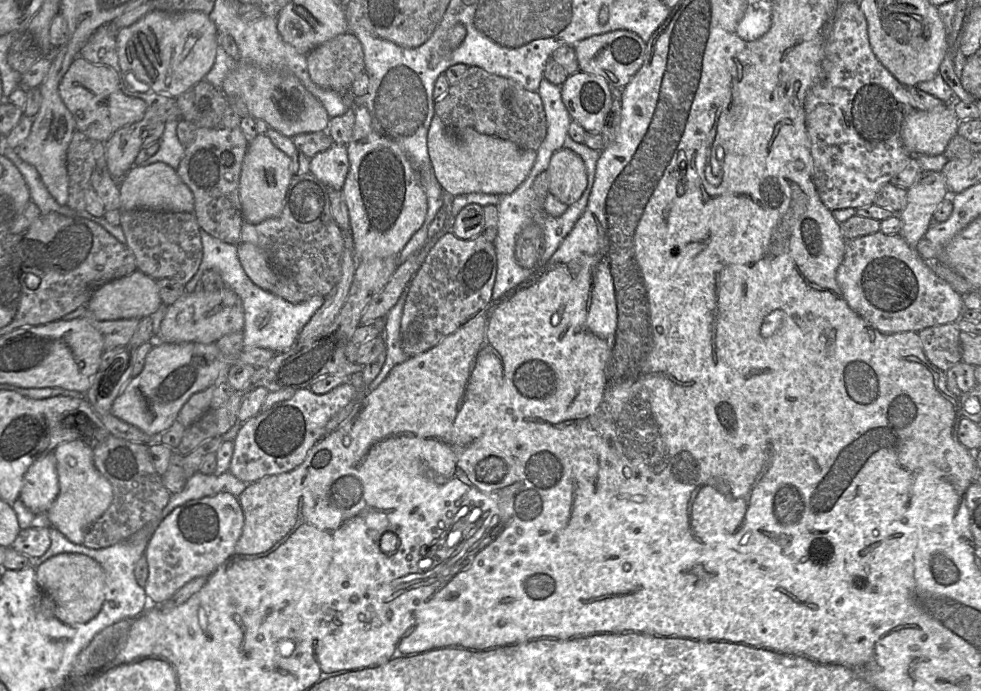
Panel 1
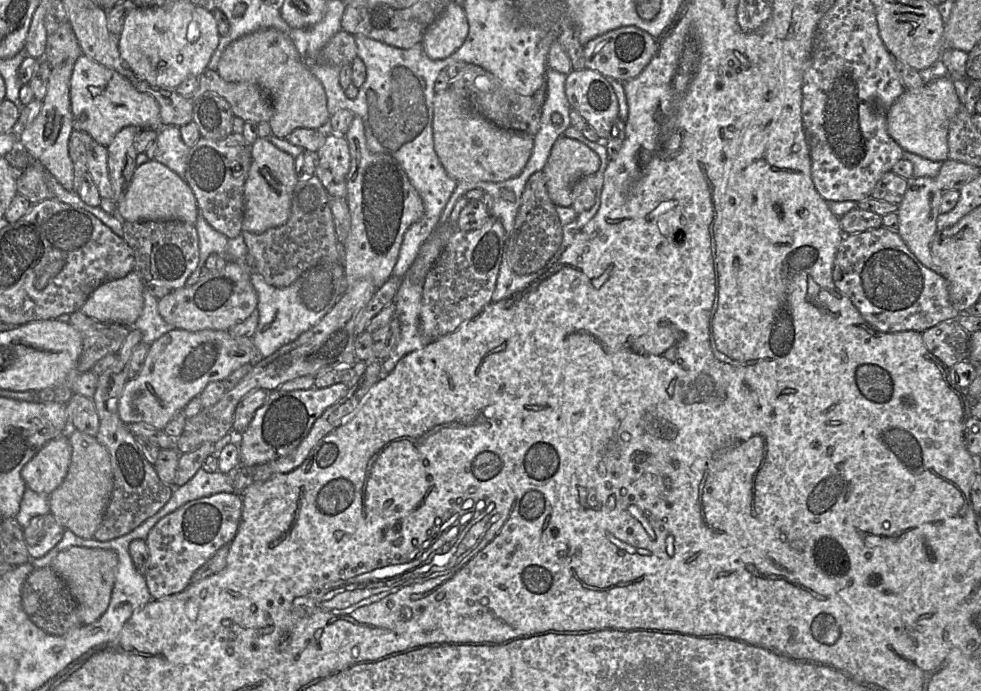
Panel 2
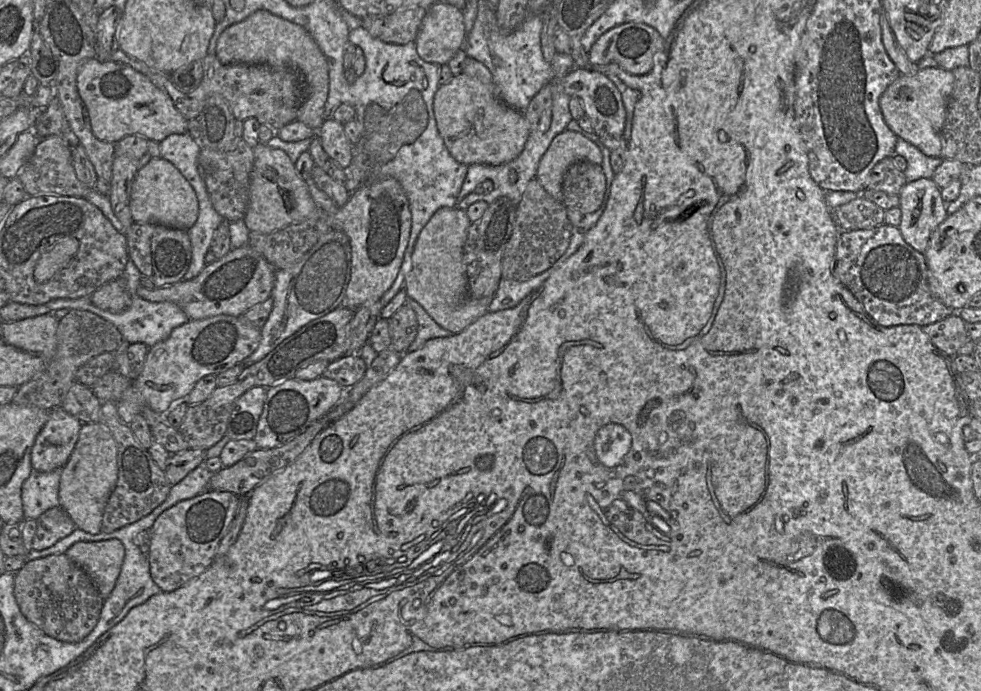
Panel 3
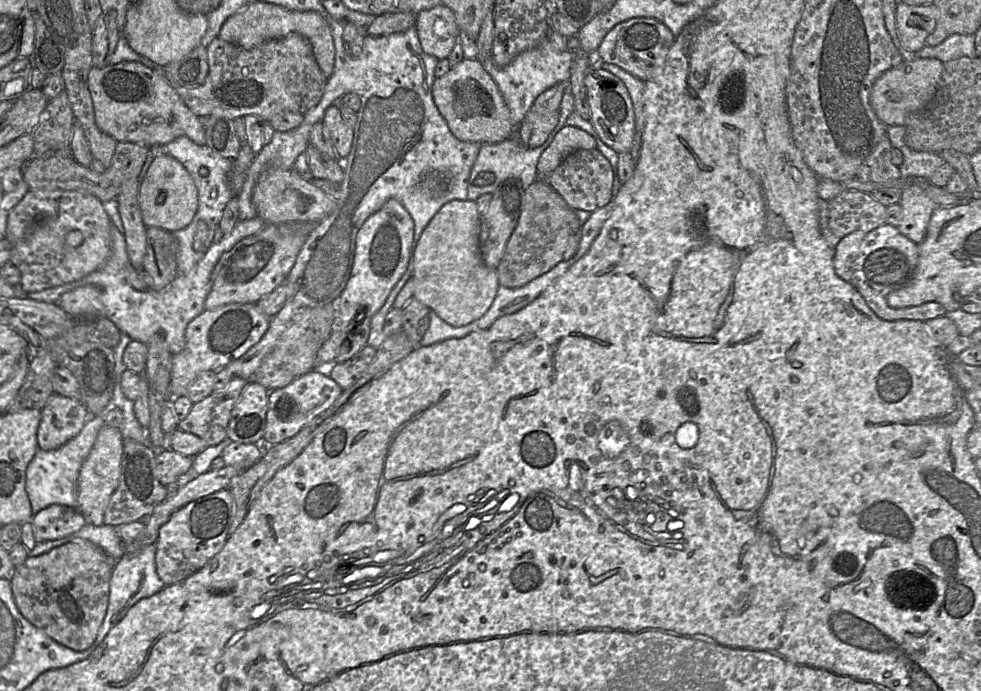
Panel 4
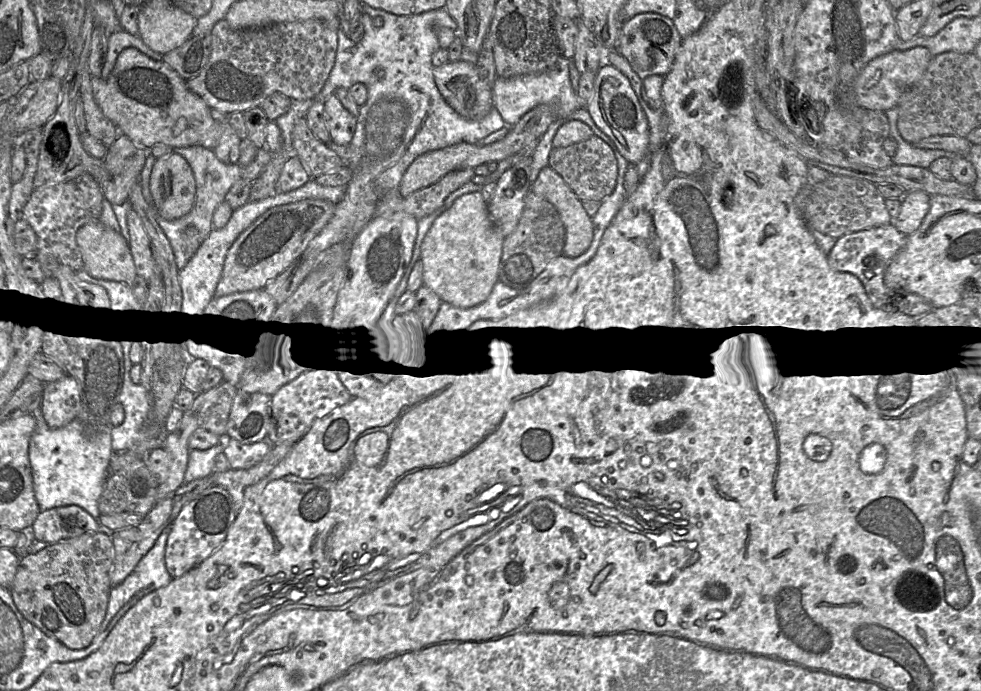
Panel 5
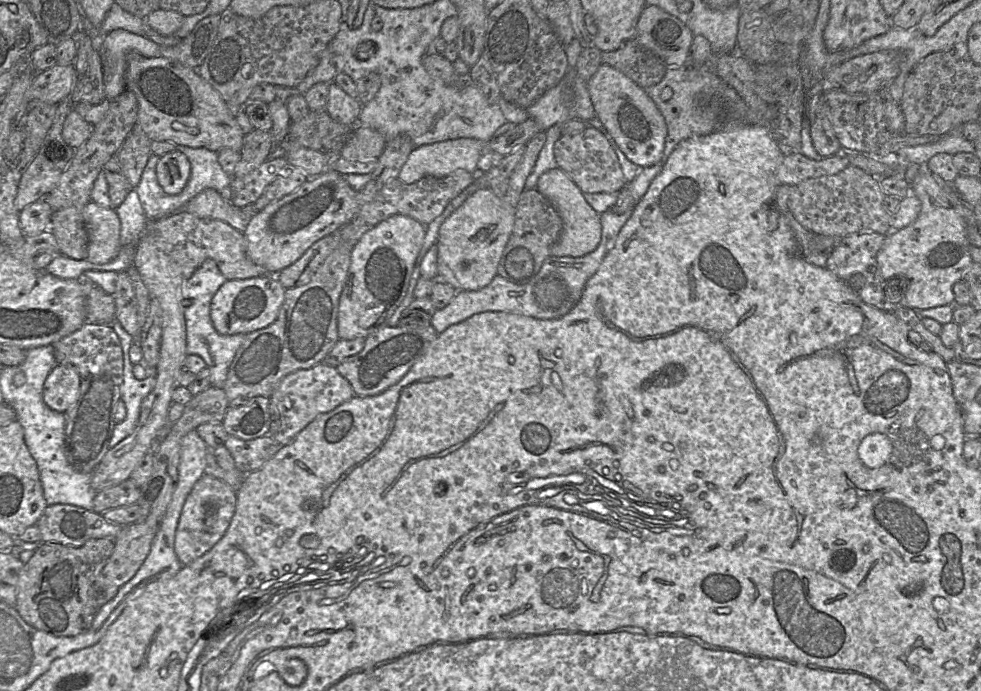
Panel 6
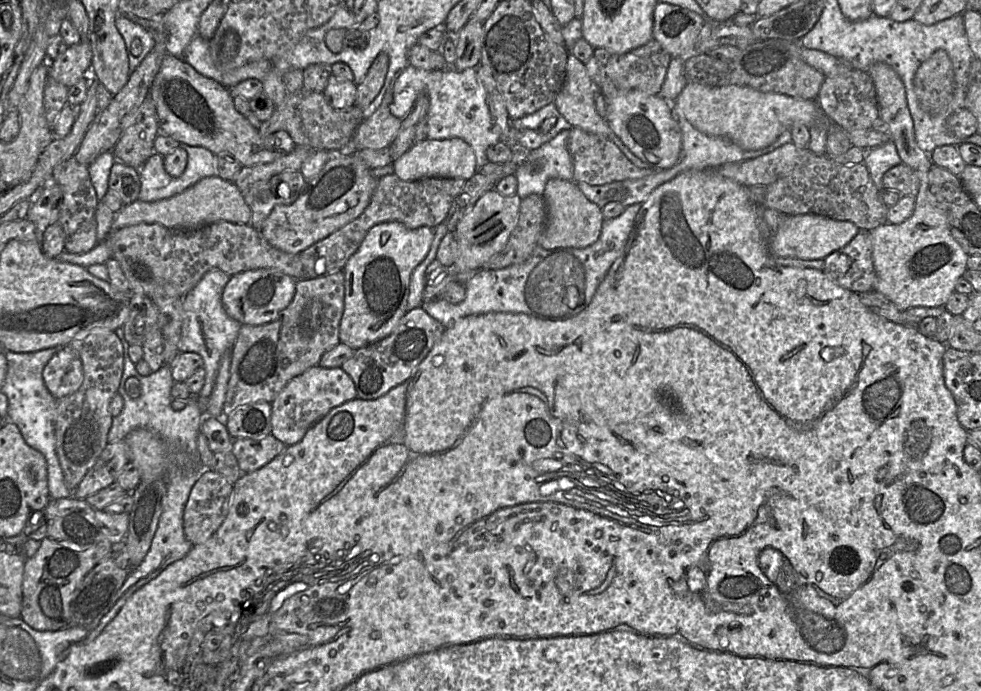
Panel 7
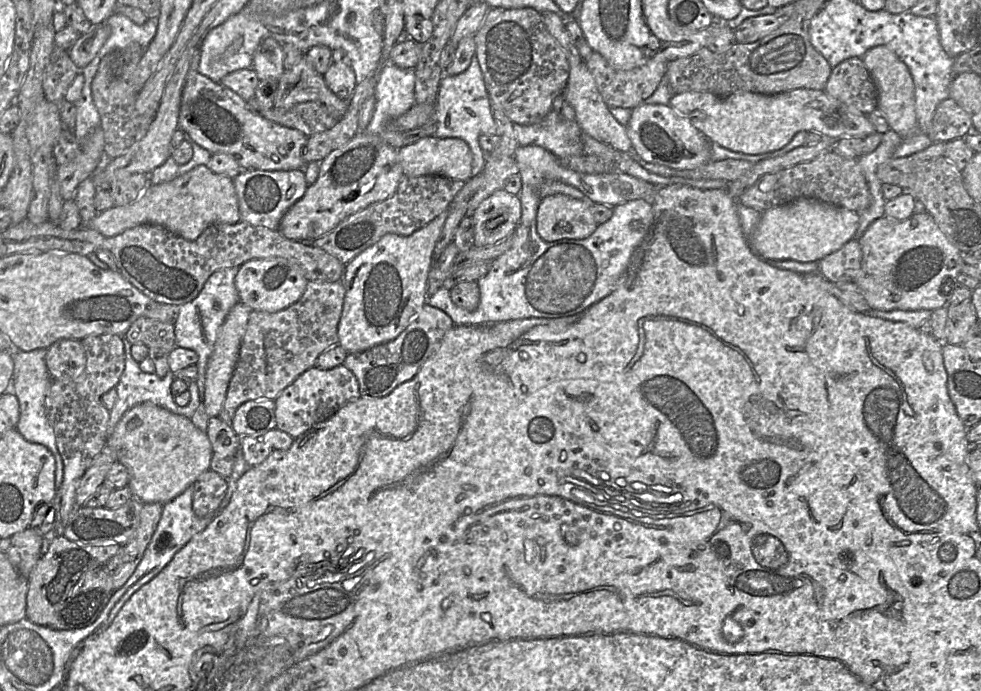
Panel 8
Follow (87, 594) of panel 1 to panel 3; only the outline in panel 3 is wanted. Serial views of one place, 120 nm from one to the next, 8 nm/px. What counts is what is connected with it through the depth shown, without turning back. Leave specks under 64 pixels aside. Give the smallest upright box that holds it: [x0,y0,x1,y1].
[66,539,124,600]

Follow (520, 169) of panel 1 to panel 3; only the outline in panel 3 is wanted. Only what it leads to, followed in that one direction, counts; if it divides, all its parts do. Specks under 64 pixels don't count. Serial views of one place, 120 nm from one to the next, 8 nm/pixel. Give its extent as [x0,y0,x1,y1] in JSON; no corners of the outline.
[433,73,530,165]

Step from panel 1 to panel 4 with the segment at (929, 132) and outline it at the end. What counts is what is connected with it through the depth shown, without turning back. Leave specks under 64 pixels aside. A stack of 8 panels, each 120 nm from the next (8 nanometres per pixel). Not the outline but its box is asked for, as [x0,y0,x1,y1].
[870,58,943,127]

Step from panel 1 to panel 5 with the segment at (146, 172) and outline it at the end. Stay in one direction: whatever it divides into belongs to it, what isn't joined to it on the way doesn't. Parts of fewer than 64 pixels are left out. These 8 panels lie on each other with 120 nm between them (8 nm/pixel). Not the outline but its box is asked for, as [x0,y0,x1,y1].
[149,152,196,220]

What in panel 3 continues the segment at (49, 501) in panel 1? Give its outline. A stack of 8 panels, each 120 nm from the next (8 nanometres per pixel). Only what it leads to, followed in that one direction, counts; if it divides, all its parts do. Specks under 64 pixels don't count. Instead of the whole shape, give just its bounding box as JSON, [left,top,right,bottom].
[31,406,82,472]

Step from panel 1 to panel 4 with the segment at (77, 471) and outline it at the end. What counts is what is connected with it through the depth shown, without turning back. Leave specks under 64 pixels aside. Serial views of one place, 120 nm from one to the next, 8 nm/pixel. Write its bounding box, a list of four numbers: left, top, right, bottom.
[77,425,123,525]

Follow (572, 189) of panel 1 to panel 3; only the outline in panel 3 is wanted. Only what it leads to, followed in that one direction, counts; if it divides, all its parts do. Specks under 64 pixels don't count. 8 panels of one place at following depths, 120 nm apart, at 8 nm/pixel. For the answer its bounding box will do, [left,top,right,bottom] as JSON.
[536,129,603,202]

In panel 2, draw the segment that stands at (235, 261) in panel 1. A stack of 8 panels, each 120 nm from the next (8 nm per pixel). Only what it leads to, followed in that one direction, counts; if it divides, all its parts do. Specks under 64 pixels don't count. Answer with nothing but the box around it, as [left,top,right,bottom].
[186,210,346,358]

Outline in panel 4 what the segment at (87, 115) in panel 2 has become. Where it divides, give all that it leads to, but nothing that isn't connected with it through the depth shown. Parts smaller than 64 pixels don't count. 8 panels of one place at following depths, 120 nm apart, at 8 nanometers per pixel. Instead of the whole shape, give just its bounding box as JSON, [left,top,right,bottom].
[88,62,206,147]

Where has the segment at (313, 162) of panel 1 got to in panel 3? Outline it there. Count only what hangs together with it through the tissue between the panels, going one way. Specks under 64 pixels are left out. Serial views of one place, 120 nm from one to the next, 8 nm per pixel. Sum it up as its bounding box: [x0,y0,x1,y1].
[317,117,353,169]

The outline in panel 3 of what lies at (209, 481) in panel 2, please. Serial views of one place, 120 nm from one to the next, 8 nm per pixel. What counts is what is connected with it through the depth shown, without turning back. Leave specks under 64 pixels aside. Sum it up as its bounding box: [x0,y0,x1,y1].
[159,463,214,513]

